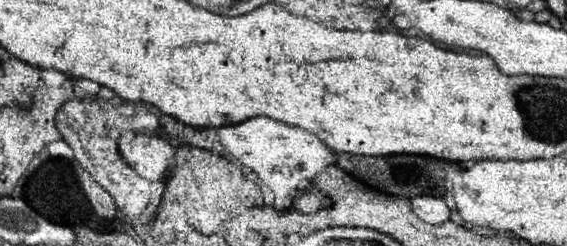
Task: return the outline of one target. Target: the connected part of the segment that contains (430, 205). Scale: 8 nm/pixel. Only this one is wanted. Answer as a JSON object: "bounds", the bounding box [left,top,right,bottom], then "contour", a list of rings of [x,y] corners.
{"bounds":[412,195,450,225],"contour":[[[416,195],[416,197],[412,199],[412,209],[414,209],[414,213],[416,213],[422,221],[432,223],[432,225],[444,223],[444,221],[448,221],[448,217],[450,217],[450,209],[446,207],[444,199],[440,199],[440,197]]]}

